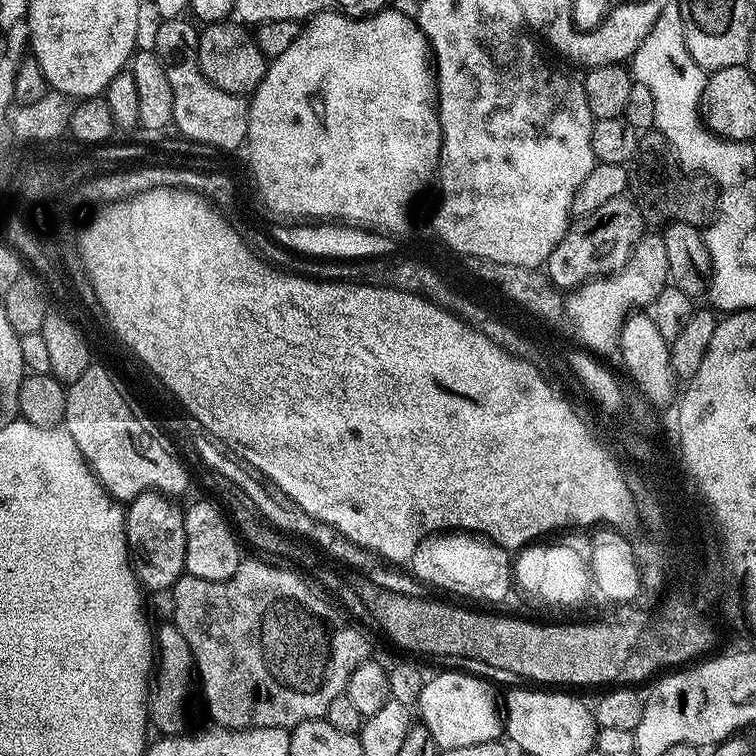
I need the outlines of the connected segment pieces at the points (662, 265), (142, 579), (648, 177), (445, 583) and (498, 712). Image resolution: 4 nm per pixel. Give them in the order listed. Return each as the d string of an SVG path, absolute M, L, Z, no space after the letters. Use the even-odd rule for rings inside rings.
M645 235L636 243L632 257L619 274L593 281L573 291L566 300L567 315L576 323L576 332L584 339L583 347L593 353L615 353L620 339L620 327L631 310L651 305L662 290L669 287L668 271L670 261L666 258L666 246L663 235ZM572 296L572 297L570 297Z
M144 492L136 496L124 513L124 533L128 539L132 572L141 589L149 593L171 589L186 569L186 526L181 505L156 492Z
M655 130L640 136L628 168L628 192L649 225L685 224L704 230L716 219L720 207L720 193L716 184L709 176L685 170L676 160L667 138Z
M444 524L430 526L431 532L420 543L424 565L418 571L425 585L457 592L467 601L472 596L488 596L488 600L500 600L504 588L508 588L508 561L505 554L496 552L492 544L480 544L472 540L472 526L468 524Z
M441 670L437 676L429 675L424 682L424 689L420 695L420 703L418 705L418 720L419 723L426 726L426 730L430 732L430 738L434 738L437 749L443 750L446 748L457 748L458 746L474 746L475 744L481 744L482 742L490 742L491 740L500 740L502 736L502 708L498 703L498 696L496 700L497 689L493 687L487 679L483 676L476 676L471 674L471 672L461 671L461 670Z

